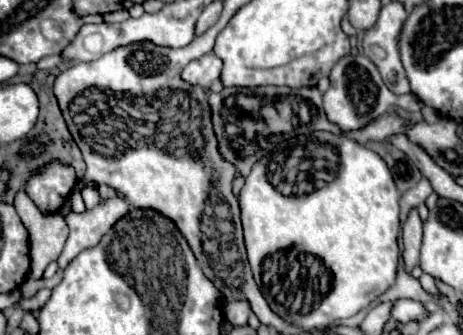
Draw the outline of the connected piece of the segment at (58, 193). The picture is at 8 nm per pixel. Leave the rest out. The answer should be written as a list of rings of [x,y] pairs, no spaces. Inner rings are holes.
[[[52,162],[46,172],[28,180],[26,194],[40,206],[42,212],[56,212],[62,206],[68,192],[72,190],[74,182],[76,176],[70,166]]]

